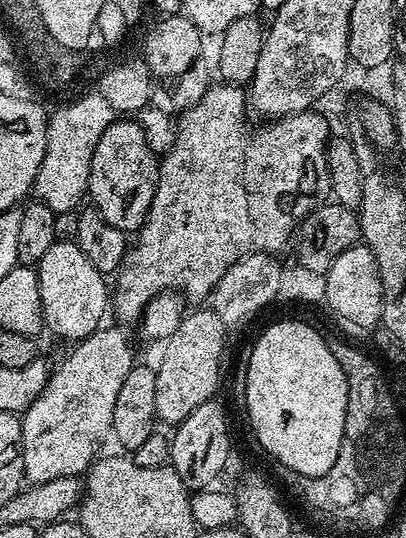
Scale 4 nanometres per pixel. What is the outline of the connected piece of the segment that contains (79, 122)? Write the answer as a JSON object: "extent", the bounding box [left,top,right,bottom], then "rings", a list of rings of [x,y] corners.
{"extent":[32,93,116,213],"rings":[[[101,93],[86,95],[58,112],[51,114],[48,119],[48,142],[44,161],[40,161],[40,169],[36,173],[36,181],[32,188],[35,200],[48,205],[56,213],[74,211],[81,199],[87,198],[90,190],[90,166],[92,153],[96,149],[96,141],[100,141],[100,133],[115,122],[116,113],[112,105]]]}

